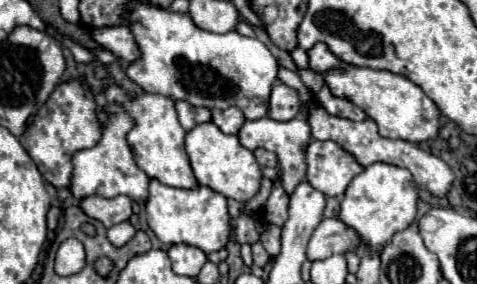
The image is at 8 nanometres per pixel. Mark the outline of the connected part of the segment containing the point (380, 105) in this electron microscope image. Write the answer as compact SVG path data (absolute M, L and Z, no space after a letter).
M345 66L323 72L323 80L333 96L353 102L369 118L373 118L379 126L379 134L385 138L401 138L419 144L437 136L439 118L441 118L439 108L417 84L413 84L409 78L401 74L379 72L359 66Z

